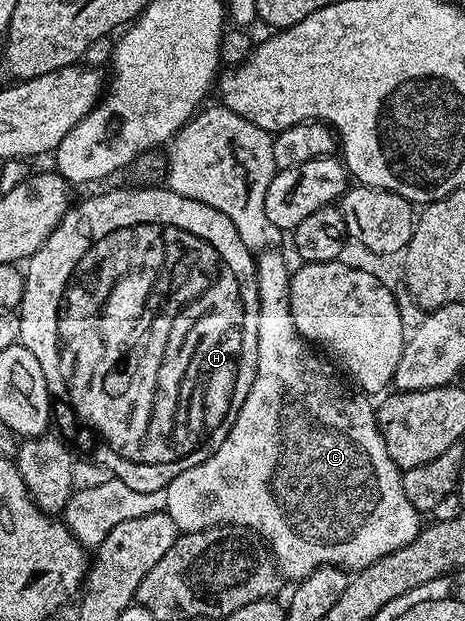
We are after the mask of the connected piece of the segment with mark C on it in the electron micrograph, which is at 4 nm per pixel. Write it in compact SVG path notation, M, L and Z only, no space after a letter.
M279 249L265 250L256 258L256 283L260 296L260 311L258 312L258 340L254 343L254 353L258 356L258 368L254 376L254 384L230 428L226 432L226 440L218 444L216 451L205 462L194 468L186 468L166 487L166 513L174 520L180 531L205 530L211 526L245 526L247 530L254 530L264 539L272 557L278 563L278 569L285 579L299 580L314 572L319 566L338 566L349 572L364 570L374 560L410 544L414 536L422 529L421 515L406 500L406 492L402 492L401 469L390 460L390 452L386 452L386 444L380 435L380 425L376 422L376 410L371 406L369 395L363 392L351 394L330 371L324 367L325 359L298 332L294 324L294 316L290 312L288 303L288 279L290 266L284 263Z

